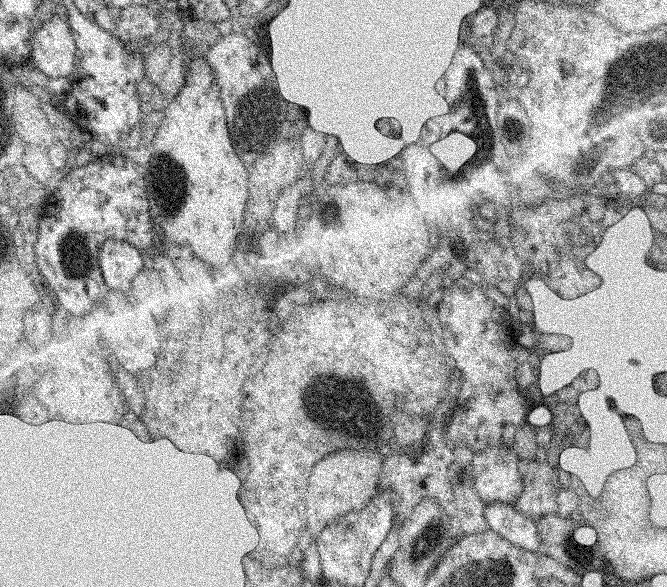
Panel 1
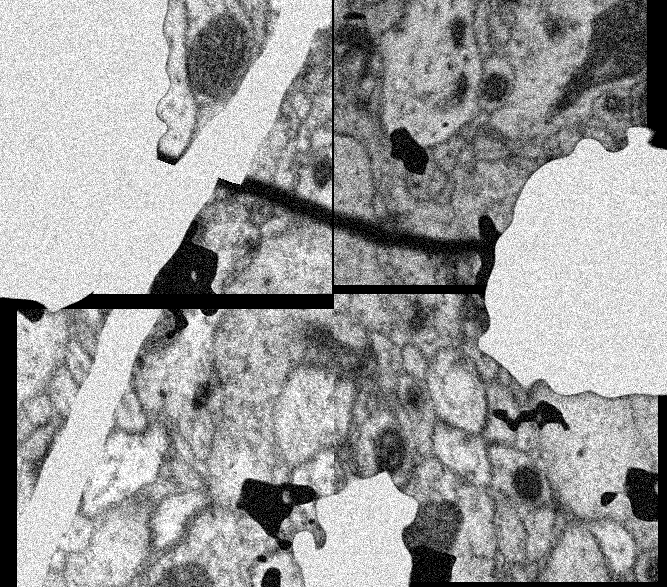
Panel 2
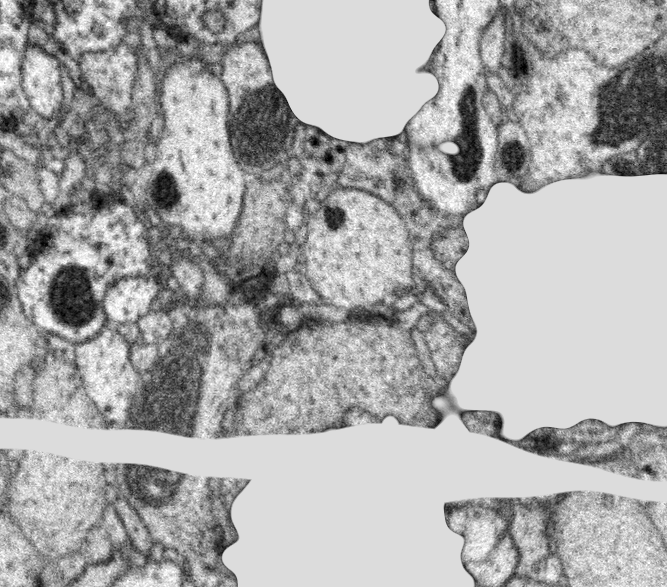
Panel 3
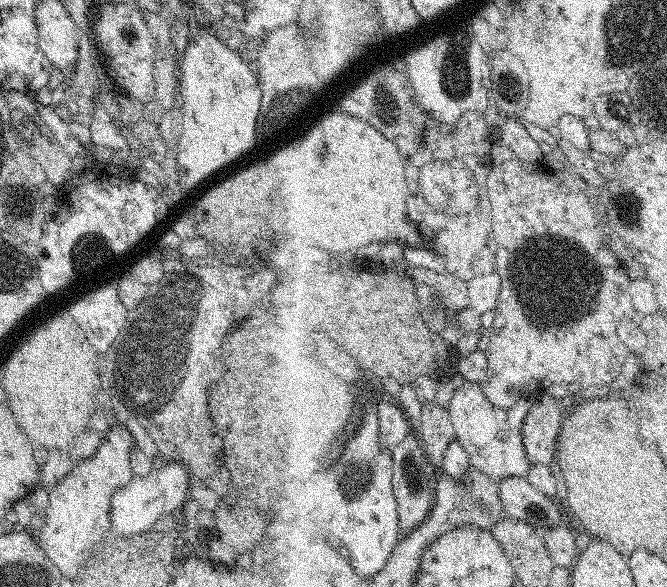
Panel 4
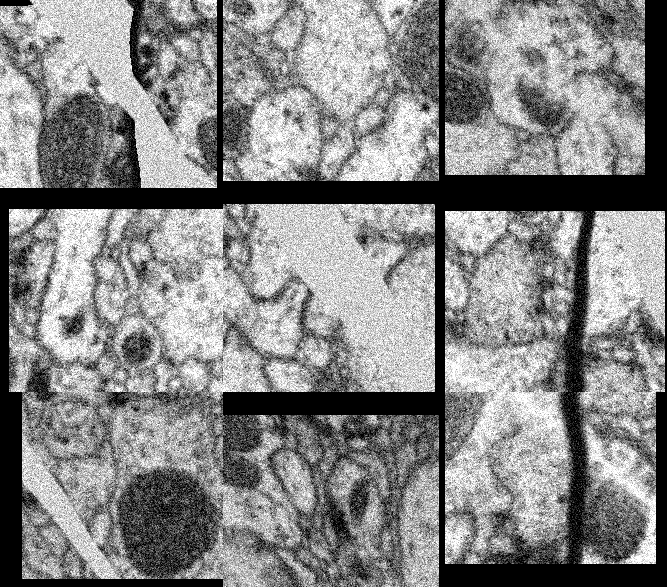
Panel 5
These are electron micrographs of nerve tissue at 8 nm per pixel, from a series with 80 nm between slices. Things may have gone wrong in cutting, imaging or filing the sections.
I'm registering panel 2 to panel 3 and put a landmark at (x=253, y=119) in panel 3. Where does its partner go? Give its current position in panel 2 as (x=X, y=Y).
(x=213, y=40)

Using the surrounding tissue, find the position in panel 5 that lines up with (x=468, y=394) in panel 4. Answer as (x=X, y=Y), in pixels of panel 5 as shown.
(x=234, y=285)

